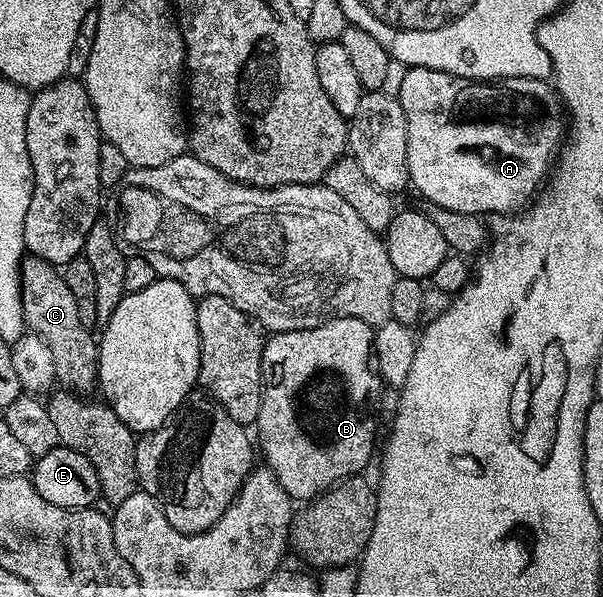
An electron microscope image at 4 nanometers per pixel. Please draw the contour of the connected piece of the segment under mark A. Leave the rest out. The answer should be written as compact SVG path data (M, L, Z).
M414 66L408 69L402 80L402 88L398 95L402 104L402 112L406 112L406 160L408 161L408 177L411 185L421 194L424 202L433 202L442 208L454 208L454 212L495 216L497 214L514 214L529 205L535 199L538 188L545 185L554 163L566 141L566 111L555 85L542 78L502 78L496 80L477 80L475 78L459 78L446 72L431 70L425 66Z

